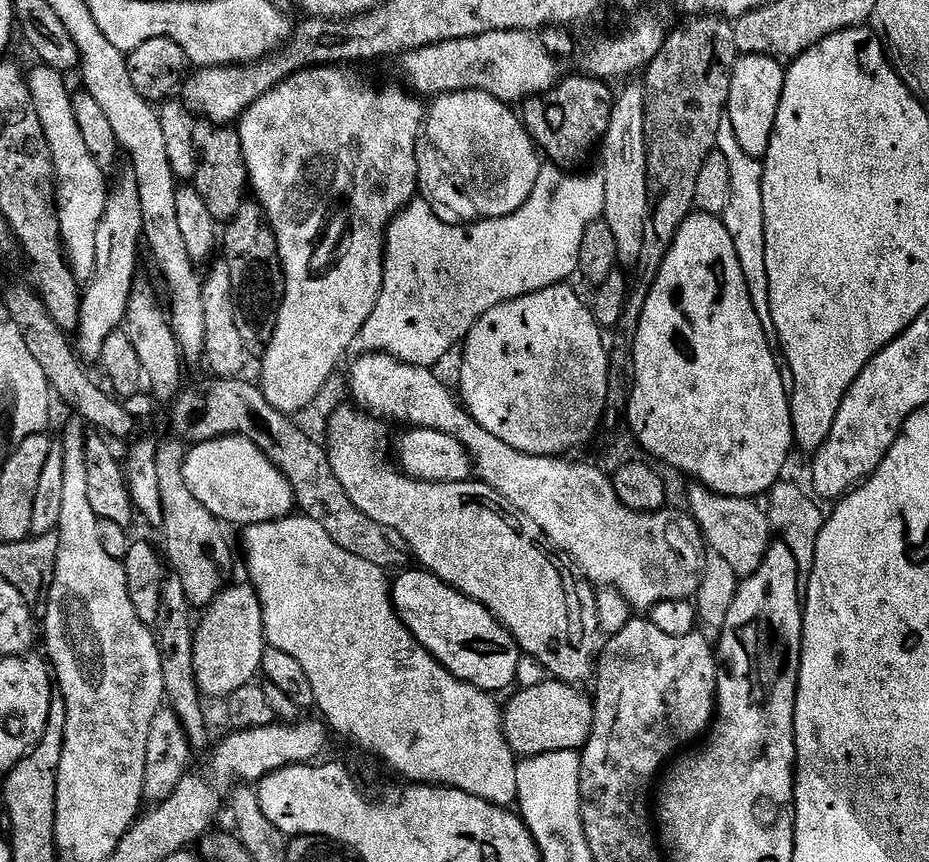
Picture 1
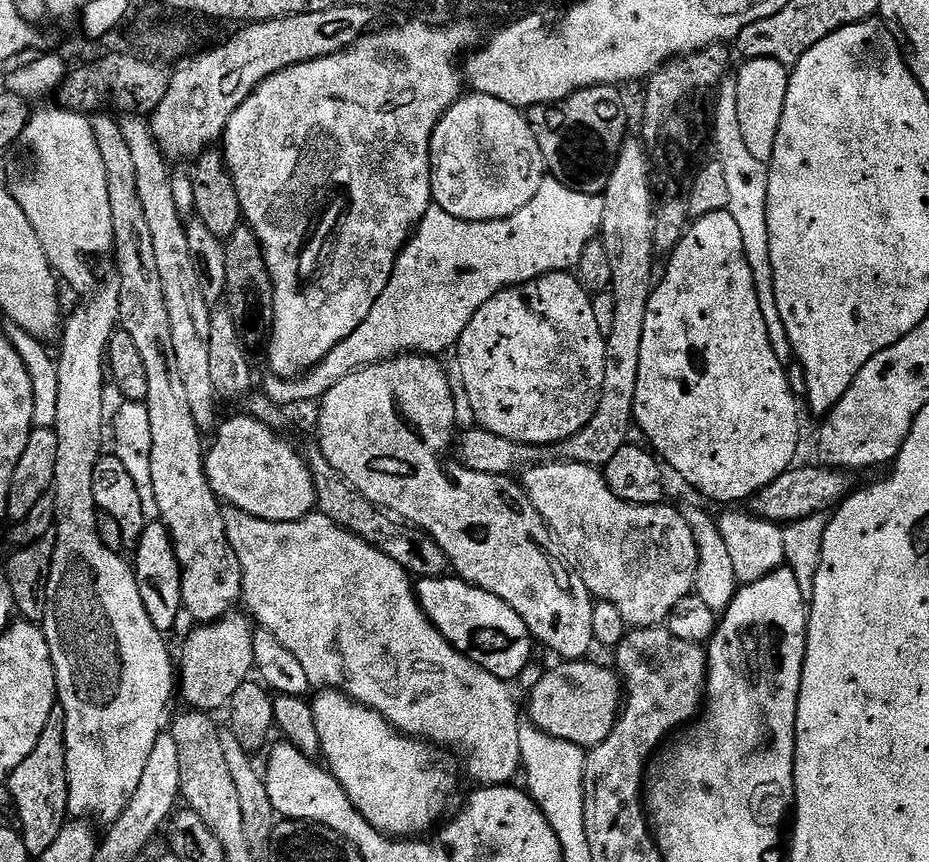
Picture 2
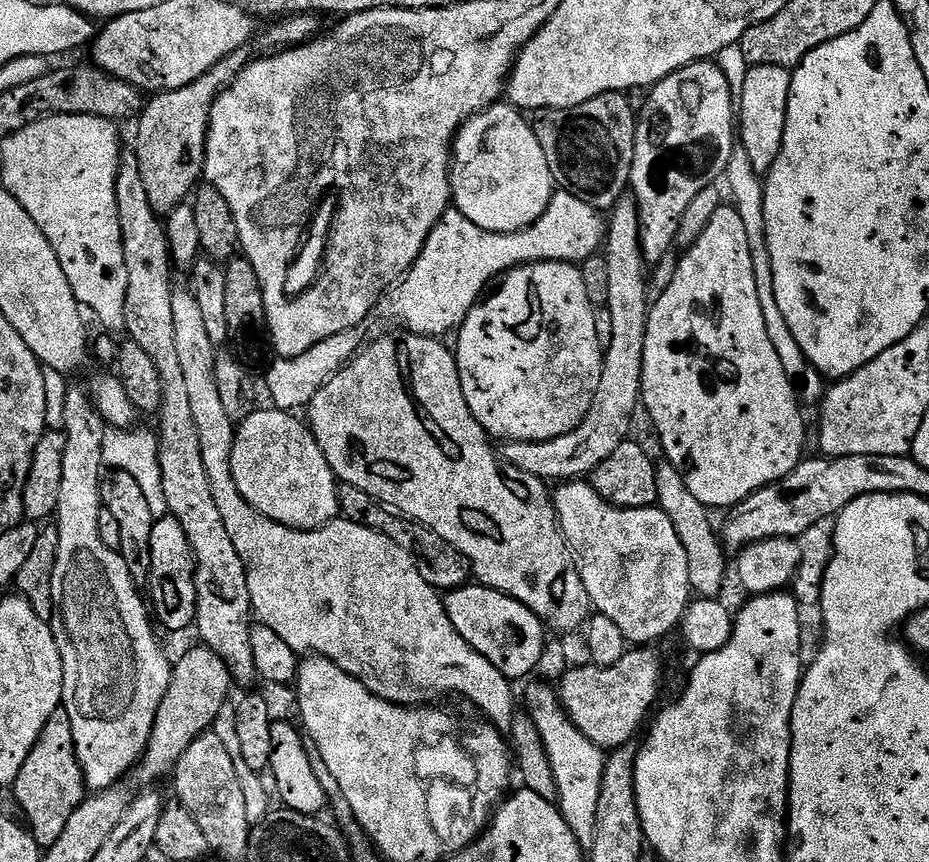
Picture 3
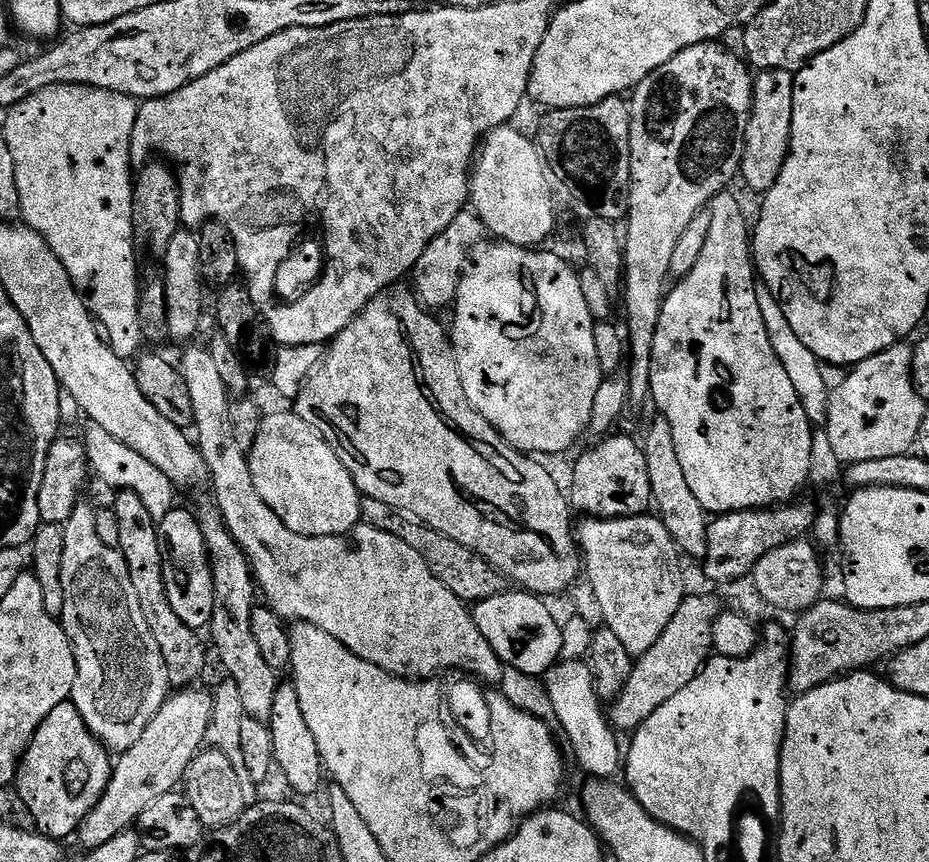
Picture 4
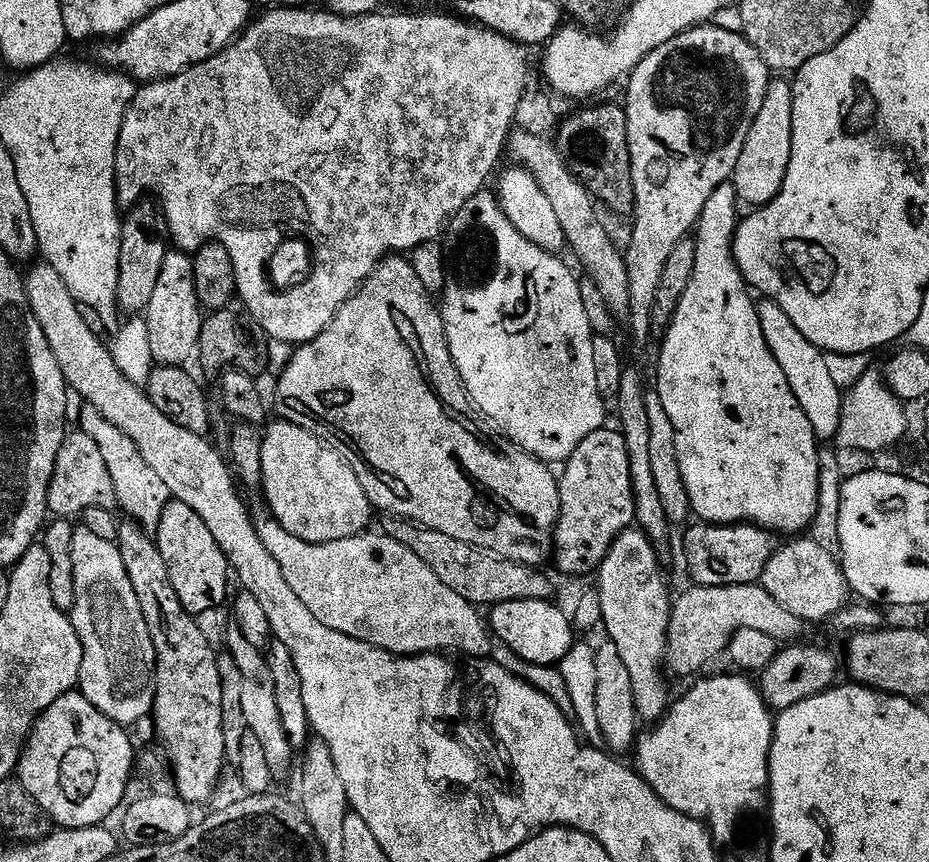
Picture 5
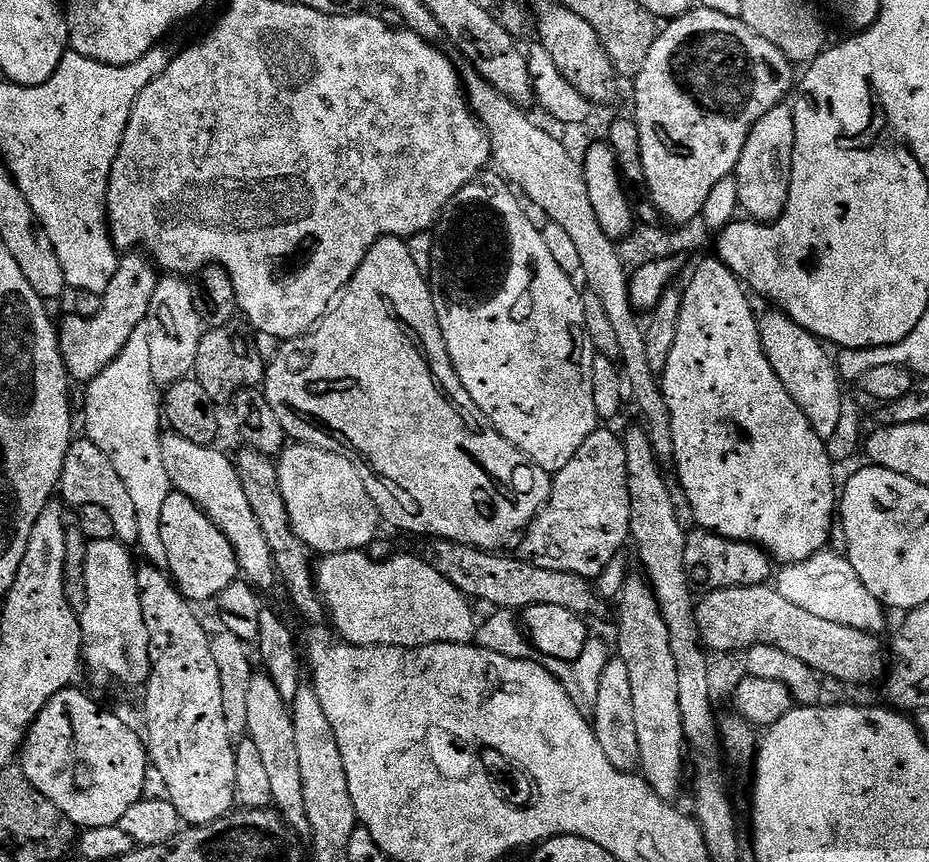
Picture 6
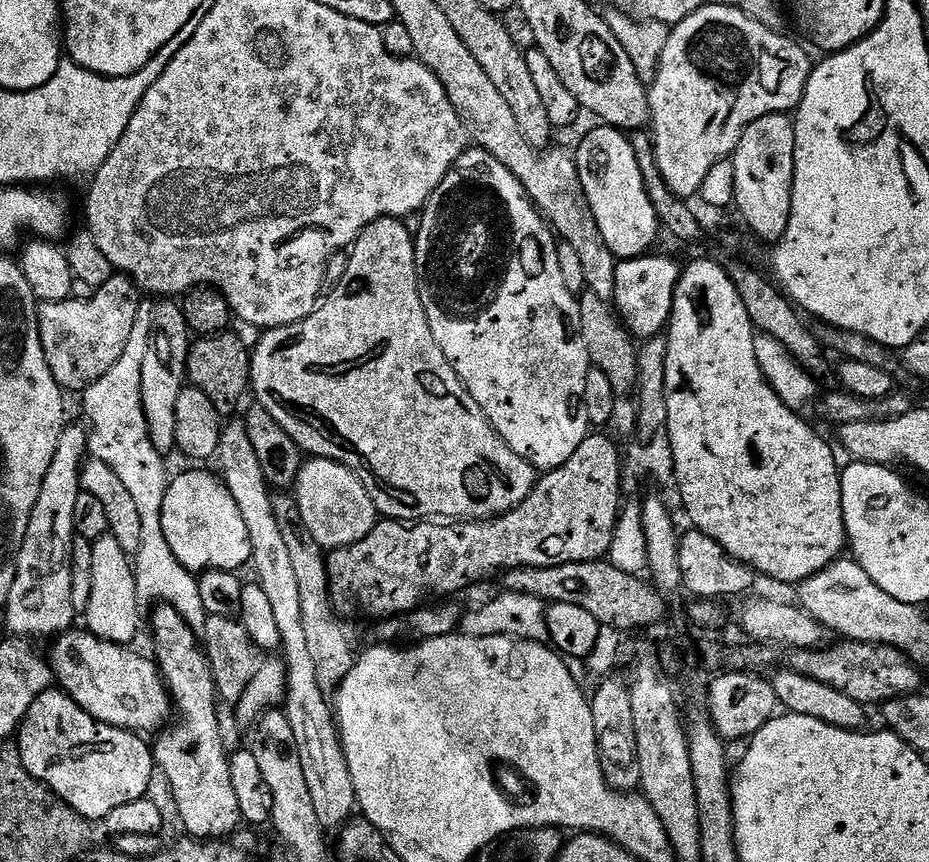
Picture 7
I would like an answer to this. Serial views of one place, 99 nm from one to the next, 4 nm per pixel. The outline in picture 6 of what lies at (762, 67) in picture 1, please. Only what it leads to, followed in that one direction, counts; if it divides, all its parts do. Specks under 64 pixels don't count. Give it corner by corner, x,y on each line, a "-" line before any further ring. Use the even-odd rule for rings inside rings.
787,103
774,106
750,130
746,146
738,158
735,178
738,182
740,208
757,222
778,220
790,194
790,178
794,162
794,114

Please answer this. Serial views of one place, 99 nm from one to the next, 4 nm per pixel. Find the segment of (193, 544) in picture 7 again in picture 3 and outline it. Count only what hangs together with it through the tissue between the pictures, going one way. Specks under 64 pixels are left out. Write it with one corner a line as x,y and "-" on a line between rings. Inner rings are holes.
170,514
157,519
150,534
150,566
146,587
155,623
161,629
164,627
168,632
184,632
195,625
196,557
192,555
192,547
186,538
186,530
182,530
182,522

